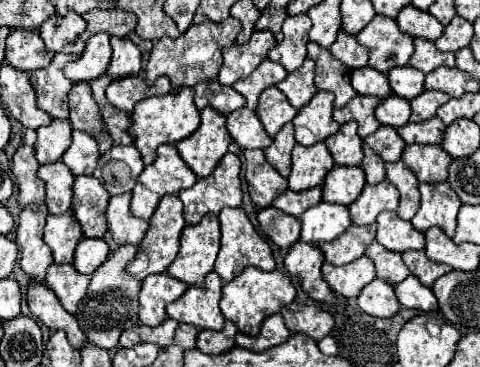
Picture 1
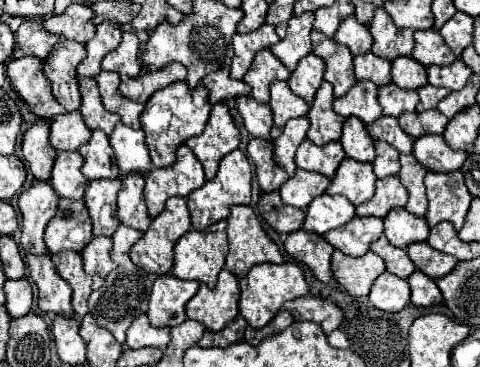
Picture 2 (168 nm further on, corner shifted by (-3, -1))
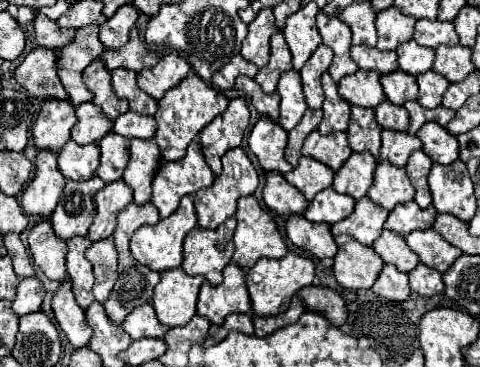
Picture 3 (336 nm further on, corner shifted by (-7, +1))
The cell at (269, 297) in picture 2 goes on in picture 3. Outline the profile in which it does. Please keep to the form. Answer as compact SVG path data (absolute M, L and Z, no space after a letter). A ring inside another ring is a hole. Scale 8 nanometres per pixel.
M288 253L282 259L258 259L258 263L246 273L246 285L252 301L252 315L274 317L288 309L288 303L296 291L312 285L314 263L298 253Z

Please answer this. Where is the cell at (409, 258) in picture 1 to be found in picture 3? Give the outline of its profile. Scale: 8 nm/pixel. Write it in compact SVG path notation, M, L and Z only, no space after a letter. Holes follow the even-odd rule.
M434 229L428 231L414 231L406 235L408 247L420 257L420 261L440 273L446 273L450 265L462 255L460 249L452 247L448 241L440 239Z

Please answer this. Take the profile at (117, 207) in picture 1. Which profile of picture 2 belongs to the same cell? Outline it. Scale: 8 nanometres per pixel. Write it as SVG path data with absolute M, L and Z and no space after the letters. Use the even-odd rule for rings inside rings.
M140 173L122 177L122 191L118 193L118 219L140 231L146 231L152 221L144 201L144 177Z

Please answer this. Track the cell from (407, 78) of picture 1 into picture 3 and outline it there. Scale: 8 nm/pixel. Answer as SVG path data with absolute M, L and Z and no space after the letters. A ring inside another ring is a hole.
M408 41L402 47L398 47L396 53L398 53L400 69L414 77L432 69L434 49L426 49L426 47L420 47L416 41Z

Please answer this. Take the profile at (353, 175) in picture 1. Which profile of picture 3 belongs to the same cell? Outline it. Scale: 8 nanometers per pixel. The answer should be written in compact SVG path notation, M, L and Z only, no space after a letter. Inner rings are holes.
M352 153L350 159L336 171L334 177L334 189L338 193L352 195L356 201L362 199L372 181L374 181L374 171L376 171L376 159L368 153Z

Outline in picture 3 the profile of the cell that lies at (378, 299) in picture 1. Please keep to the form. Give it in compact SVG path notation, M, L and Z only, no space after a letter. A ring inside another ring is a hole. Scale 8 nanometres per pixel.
M386 265L372 285L372 291L388 301L406 301L410 297L408 275L398 271L394 265Z

